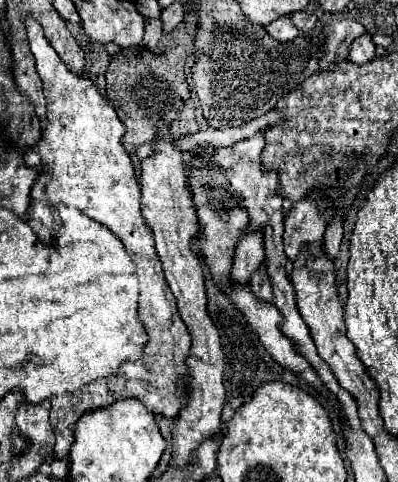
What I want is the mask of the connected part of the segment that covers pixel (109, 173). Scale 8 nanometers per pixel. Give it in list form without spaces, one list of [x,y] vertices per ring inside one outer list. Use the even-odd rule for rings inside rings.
[[[29,18],[25,20],[27,38],[35,56],[37,72],[43,80],[43,94],[47,98],[47,126],[43,138],[25,156],[29,168],[39,170],[37,182],[31,190],[31,204],[27,220],[35,228],[35,222],[47,222],[51,208],[57,204],[69,204],[107,226],[113,234],[121,234],[121,242],[137,266],[139,274],[139,320],[147,332],[147,342],[141,356],[135,362],[121,364],[113,376],[89,382],[77,392],[67,392],[51,398],[51,426],[55,434],[55,458],[65,458],[73,444],[75,424],[85,412],[107,408],[119,398],[137,398],[147,410],[155,410],[159,416],[175,418],[181,408],[181,398],[175,394],[175,380],[185,376],[185,356],[191,346],[191,336],[179,318],[175,300],[163,276],[159,256],[155,252],[153,232],[141,214],[141,190],[129,154],[123,150],[121,136],[125,132],[123,122],[113,110],[113,104],[105,100],[97,86],[89,78],[75,76],[51,48],[43,36],[41,26]]]

